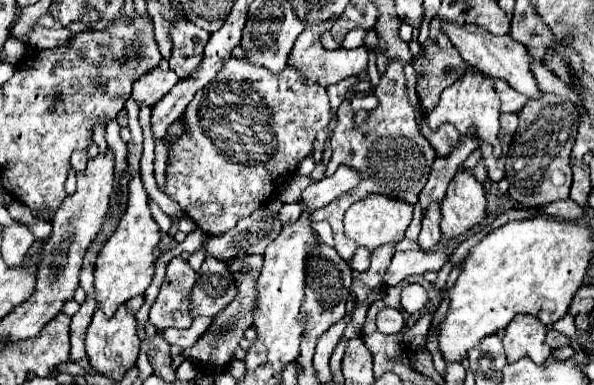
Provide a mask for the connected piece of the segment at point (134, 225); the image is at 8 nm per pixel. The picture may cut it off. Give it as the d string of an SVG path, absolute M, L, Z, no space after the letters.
M130 95L126 99L126 111L128 114L128 128L131 133L131 139L127 143L128 163L132 167L132 187L130 187L130 195L128 195L128 203L130 209L126 209L124 217L118 223L116 233L108 239L108 243L102 247L100 255L98 255L98 263L94 269L94 285L96 285L96 301L98 307L112 317L118 309L118 305L126 303L128 299L132 299L134 295L144 293L154 277L154 249L160 241L160 225L156 223L156 219L150 213L148 207L148 195L144 191L144 185L140 179L140 159L143 151L143 132L139 123L139 106L134 97Z

